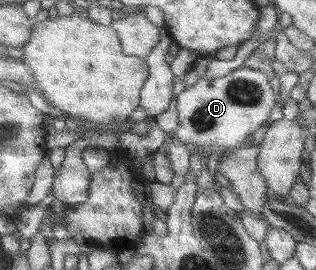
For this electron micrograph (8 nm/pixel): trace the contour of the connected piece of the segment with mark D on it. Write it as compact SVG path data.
M241 65L229 72L226 76L207 79L202 77L198 83L181 92L175 99L180 115L181 125L175 132L176 137L184 144L192 148L200 145L221 145L228 149L242 148L249 143L251 135L263 124L269 124L279 111L278 94L275 94L269 80L271 73L265 66L251 69Z

